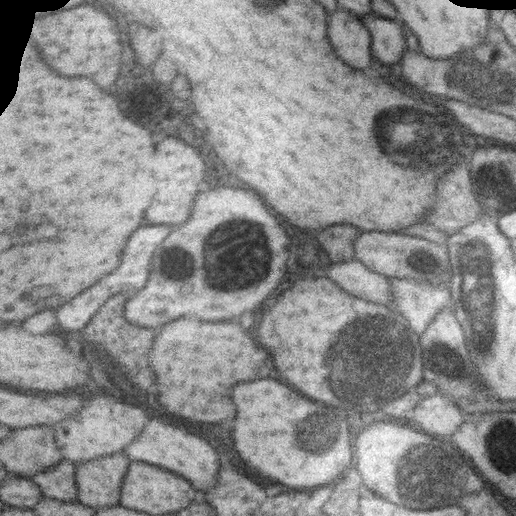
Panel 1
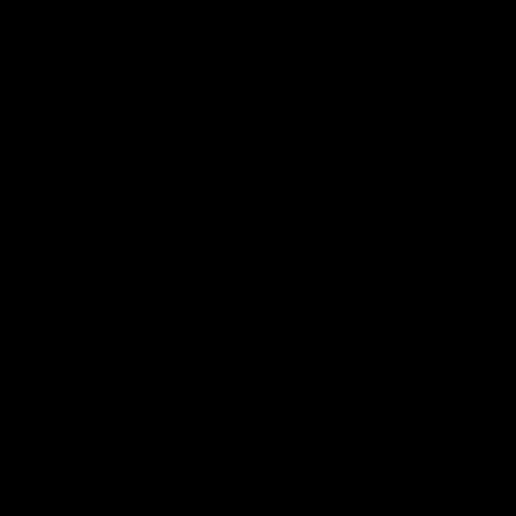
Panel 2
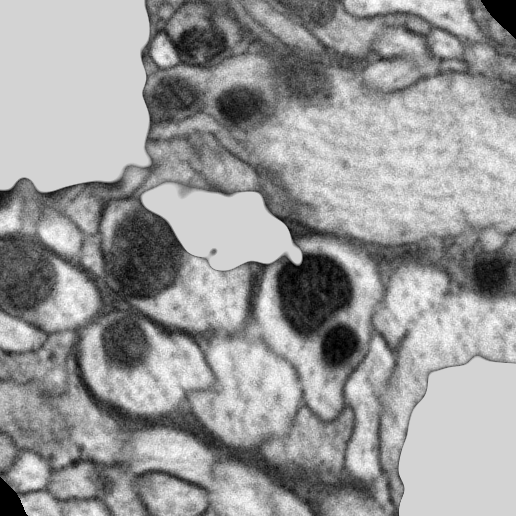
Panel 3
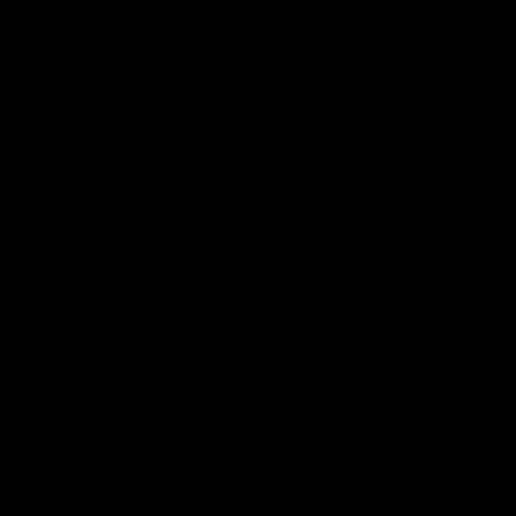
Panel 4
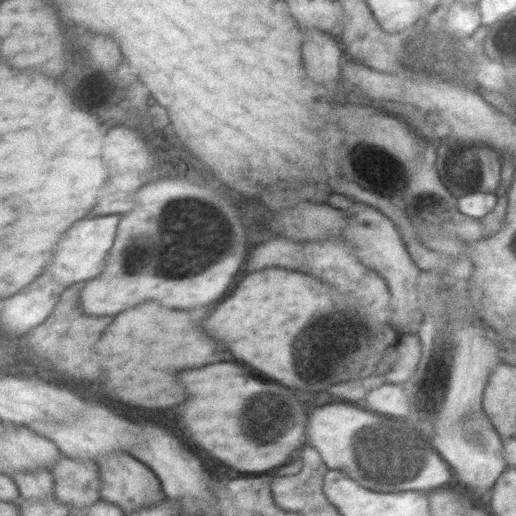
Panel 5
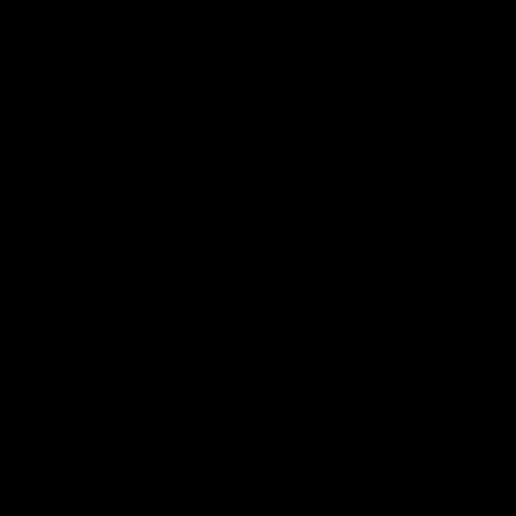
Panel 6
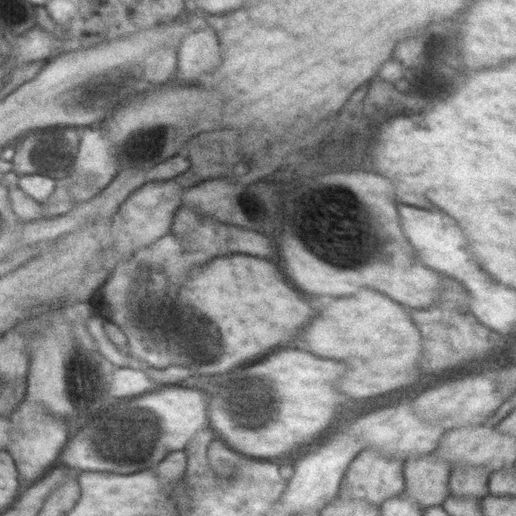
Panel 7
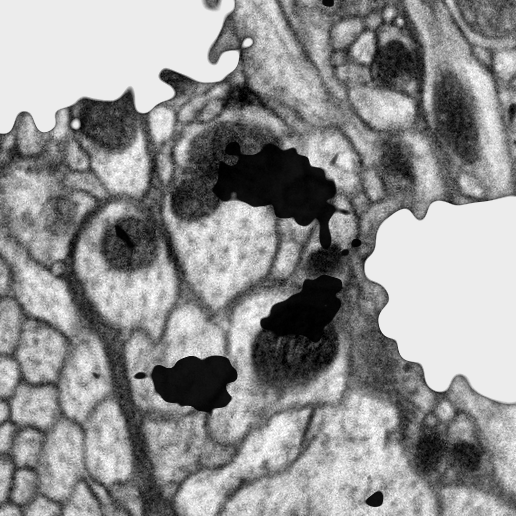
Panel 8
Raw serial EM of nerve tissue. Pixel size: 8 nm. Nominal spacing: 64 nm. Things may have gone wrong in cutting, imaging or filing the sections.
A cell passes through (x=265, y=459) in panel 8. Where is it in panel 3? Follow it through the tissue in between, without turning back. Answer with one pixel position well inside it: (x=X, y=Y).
(x=363, y=388)

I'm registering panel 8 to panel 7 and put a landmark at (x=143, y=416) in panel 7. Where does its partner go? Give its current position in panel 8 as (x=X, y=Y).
(x=126, y=131)

